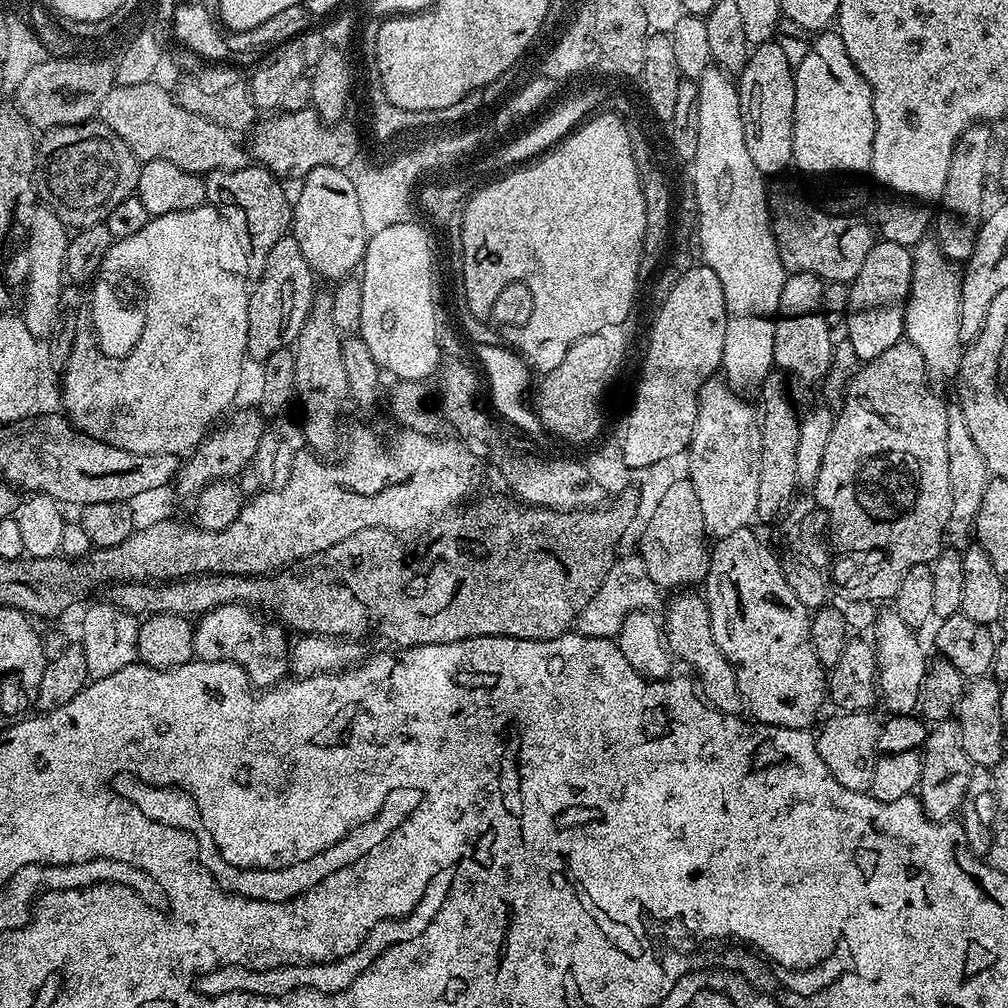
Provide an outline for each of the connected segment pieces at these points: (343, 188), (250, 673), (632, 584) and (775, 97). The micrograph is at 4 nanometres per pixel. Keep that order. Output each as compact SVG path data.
M311 168L299 181L300 193L294 196L292 206L290 234L298 242L298 250L302 250L302 258L306 258L317 277L325 276L331 282L339 282L355 273L363 265L368 245L369 234L362 224L358 206L358 184L348 174L343 168Z
M223 604L211 608L195 621L192 651L201 660L232 660L242 666L253 689L273 688L289 675L290 640L284 637L285 629L279 623L267 624L263 618L259 611L246 604Z
M639 554L623 556L613 563L602 586L598 586L594 598L590 598L590 602L586 602L586 606L578 614L574 628L580 635L607 640L619 637L622 622L631 612L655 609L655 604L659 602L662 592L648 577L646 562L642 562Z
M777 42L757 44L751 49L746 66L738 74L740 89L740 109L742 110L742 131L746 134L746 151L754 166L758 166L760 175L773 178L779 172L793 167L794 161L794 82L796 74L793 61L788 61L784 48Z

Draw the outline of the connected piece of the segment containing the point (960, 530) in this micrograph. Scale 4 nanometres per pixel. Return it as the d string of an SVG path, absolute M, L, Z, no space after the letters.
M949 403L947 409L946 450L950 453L950 488L954 494L954 502L946 533L946 544L949 548L963 550L969 547L970 533L976 522L978 506L982 506L982 494L988 485L990 473L986 458L982 458L982 450L978 450L977 443L970 435L970 426L966 426L966 417L962 415L959 403Z

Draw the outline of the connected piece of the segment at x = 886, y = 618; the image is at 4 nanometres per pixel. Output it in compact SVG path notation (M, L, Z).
M894 610L884 612L876 620L876 671L882 685L882 704L892 714L912 714L917 711L929 674L930 660L924 657L917 629L911 628Z

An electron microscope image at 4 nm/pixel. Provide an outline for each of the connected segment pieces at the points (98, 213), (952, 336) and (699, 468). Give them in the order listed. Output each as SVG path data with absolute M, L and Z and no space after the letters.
M99 119L80 124L60 124L39 137L36 146L36 191L43 207L58 214L72 230L107 221L110 210L122 198L136 191L141 161L126 144Z
M925 238L915 245L912 254L912 289L904 311L904 334L908 341L926 358L929 377L955 381L960 375L962 341L960 319L962 318L962 279L958 288L952 288L952 272L962 276L961 269L951 260L944 259L940 245L935 239Z
M724 378L707 380L698 394L694 434L688 443L687 475L698 490L704 530L709 537L734 534L757 519L758 476L762 466L762 438L758 412L743 400L741 393Z

